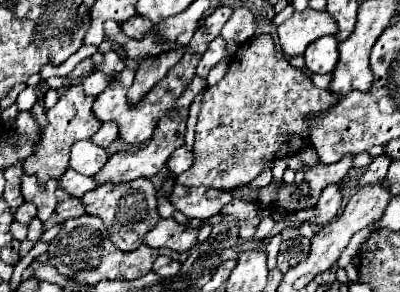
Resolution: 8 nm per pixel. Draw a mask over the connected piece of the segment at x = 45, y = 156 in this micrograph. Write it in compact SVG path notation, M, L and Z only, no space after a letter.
M70 84L66 88L66 92L60 96L58 104L46 112L48 126L42 130L40 142L36 144L36 150L32 152L32 156L28 156L24 160L24 172L26 174L36 174L38 182L46 182L48 178L60 178L60 174L66 172L70 146L78 140L92 138L96 134L96 130L100 128L100 124L102 124L92 112L94 100L96 100L94 96L84 94L82 84Z

